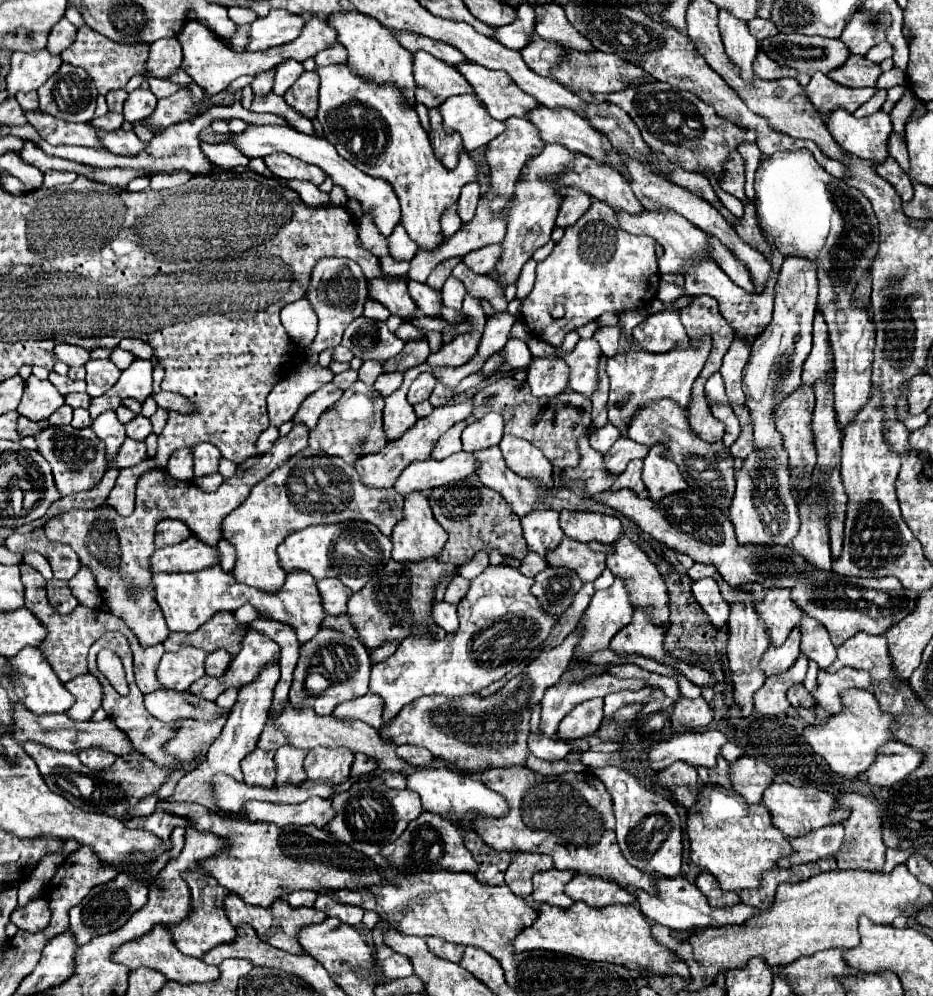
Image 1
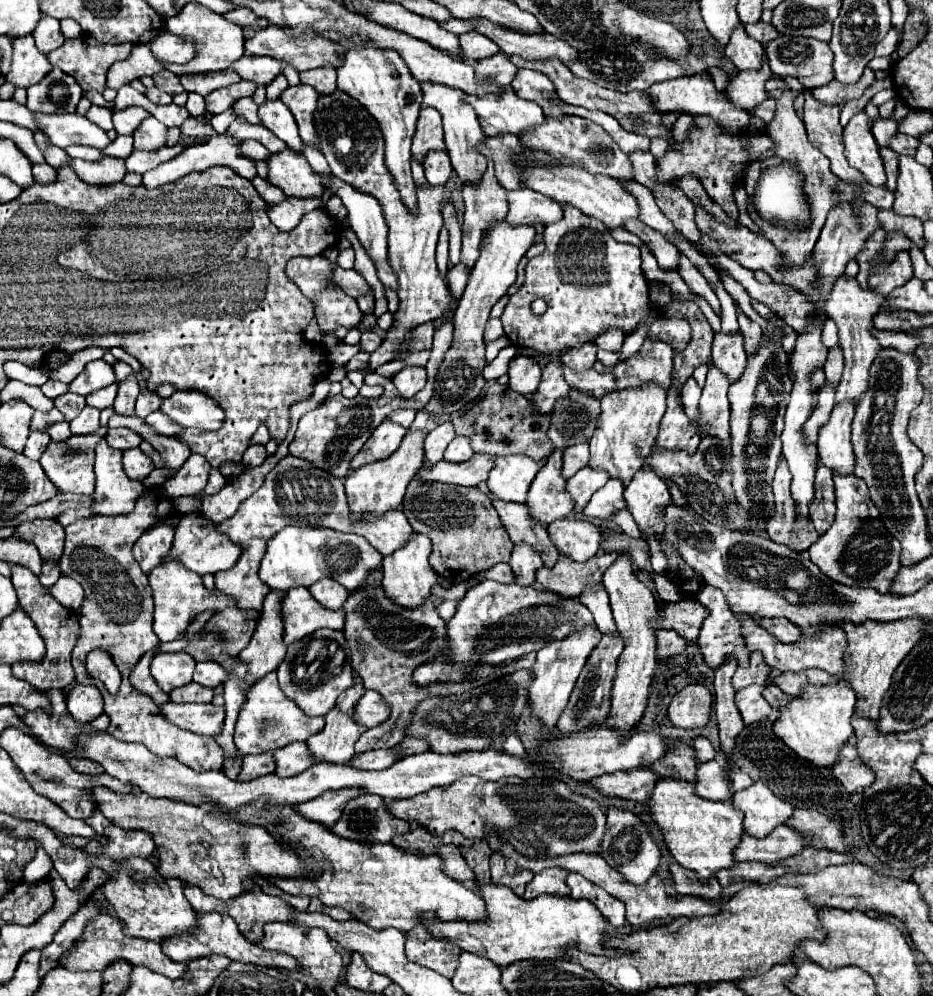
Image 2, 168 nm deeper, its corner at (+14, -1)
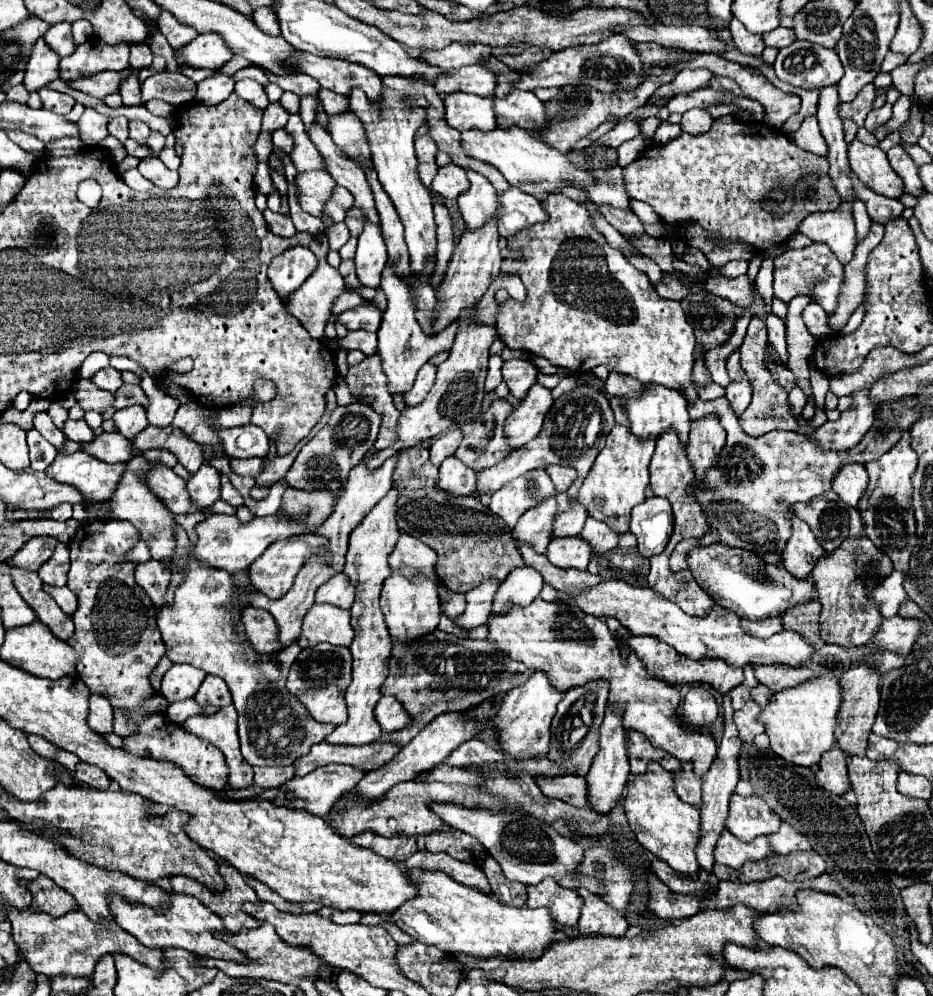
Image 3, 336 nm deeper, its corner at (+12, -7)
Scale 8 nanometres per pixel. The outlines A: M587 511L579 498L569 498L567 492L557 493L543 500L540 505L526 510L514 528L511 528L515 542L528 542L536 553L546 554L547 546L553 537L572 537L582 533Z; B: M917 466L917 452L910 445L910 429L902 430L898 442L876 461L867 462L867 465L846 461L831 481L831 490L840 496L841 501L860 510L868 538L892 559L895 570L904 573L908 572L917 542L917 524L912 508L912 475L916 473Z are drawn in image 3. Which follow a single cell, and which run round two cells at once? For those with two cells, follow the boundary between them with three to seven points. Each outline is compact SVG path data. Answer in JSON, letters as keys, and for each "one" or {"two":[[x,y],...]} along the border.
{"A":{"two":[[556,494],[556,514],[552,523],[553,536]]},"B":{"two":[[865,465],[868,480],[856,504],[857,506]]}}

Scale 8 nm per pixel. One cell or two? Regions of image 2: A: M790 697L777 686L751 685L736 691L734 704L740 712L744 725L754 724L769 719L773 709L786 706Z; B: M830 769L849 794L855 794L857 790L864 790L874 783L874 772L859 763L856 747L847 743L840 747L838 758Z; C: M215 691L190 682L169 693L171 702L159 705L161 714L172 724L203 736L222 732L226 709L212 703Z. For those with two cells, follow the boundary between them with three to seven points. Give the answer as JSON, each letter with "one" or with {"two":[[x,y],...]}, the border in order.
{"A":{"two":[[764,685],[761,690],[761,696],[773,708]]},"B":"one","C":{"two":[[171,701],[174,703],[211,703]]}}

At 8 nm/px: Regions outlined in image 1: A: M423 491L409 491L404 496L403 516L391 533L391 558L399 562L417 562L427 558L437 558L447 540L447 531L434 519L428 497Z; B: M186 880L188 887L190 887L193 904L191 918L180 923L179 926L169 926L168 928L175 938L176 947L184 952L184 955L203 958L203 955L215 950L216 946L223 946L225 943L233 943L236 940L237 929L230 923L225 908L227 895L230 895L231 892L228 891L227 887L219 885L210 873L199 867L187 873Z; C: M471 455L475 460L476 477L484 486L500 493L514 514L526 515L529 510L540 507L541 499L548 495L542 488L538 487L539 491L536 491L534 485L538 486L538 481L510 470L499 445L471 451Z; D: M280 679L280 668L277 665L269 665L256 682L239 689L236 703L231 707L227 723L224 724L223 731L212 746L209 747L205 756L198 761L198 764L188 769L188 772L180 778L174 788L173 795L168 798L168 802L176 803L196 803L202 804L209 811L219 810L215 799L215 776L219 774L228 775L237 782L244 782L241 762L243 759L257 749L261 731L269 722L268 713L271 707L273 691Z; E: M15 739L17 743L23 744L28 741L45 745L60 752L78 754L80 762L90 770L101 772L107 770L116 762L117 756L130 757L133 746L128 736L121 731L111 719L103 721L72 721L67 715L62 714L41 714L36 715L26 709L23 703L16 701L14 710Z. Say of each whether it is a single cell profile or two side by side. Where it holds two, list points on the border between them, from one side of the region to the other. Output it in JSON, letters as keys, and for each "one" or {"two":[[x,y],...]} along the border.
{"A":"one","B":"one","C":"one","D":"one","E":{"two":[[77,753],[87,746],[99,746],[117,755]]}}

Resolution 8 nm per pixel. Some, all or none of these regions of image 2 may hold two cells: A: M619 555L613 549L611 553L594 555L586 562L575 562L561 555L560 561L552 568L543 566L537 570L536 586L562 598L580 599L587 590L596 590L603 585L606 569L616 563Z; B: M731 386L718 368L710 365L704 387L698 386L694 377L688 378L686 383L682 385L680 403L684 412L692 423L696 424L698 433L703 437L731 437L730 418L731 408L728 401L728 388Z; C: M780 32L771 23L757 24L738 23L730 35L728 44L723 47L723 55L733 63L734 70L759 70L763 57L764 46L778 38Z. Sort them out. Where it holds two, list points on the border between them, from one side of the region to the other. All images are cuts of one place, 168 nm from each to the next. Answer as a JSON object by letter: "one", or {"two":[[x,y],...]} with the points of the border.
{"A":"one","B":{"two":[[702,387],[697,404],[698,421],[696,424]]},"C":{"two":[[745,25],[745,31],[763,46]]}}

